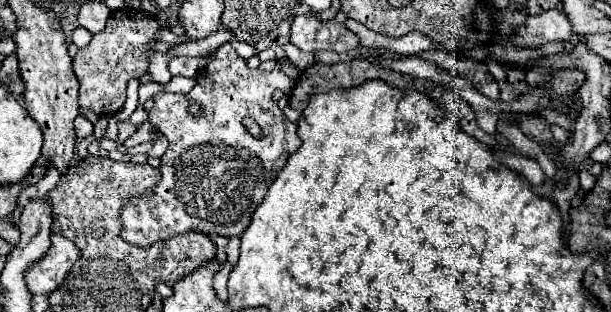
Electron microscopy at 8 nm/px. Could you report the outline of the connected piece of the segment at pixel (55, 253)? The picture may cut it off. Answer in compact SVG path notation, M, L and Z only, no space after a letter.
M52 233L50 241L52 245L46 255L24 271L24 283L32 295L52 293L52 289L66 279L70 265L78 259L78 249L66 237Z

